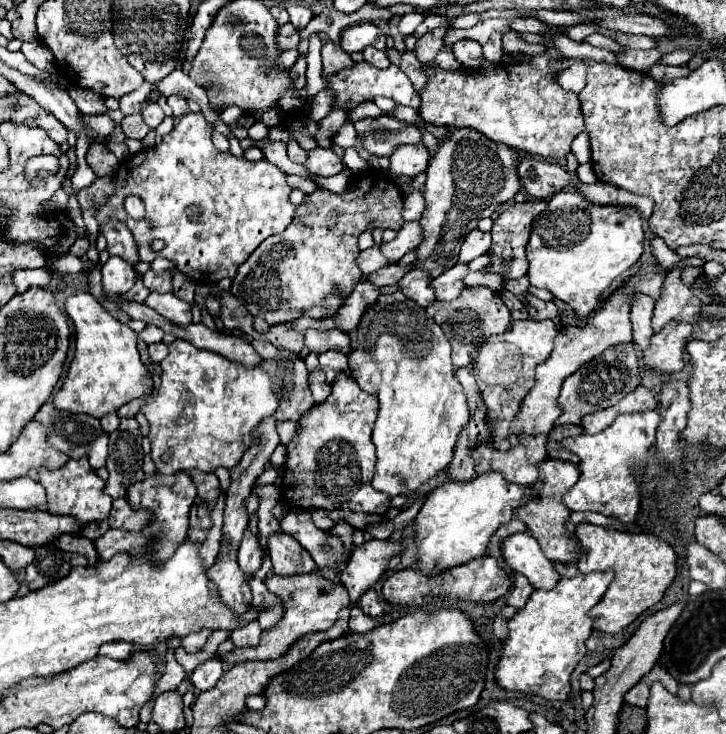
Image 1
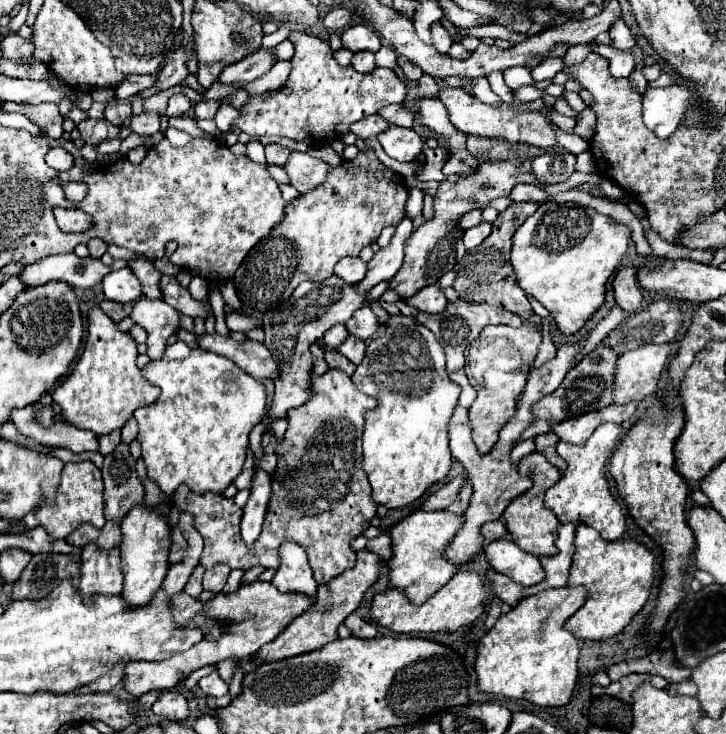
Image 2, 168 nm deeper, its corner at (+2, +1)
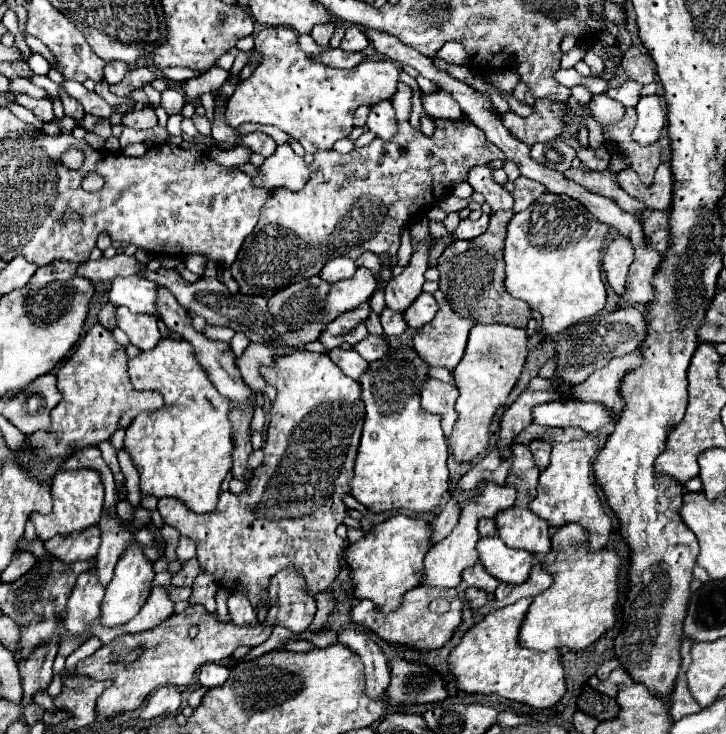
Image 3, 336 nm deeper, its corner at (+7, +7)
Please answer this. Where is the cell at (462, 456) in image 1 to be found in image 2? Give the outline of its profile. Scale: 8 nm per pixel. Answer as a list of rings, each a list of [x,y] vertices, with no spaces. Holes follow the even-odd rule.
[[[466,479],[466,484],[461,489],[456,500],[446,508],[446,512],[454,512],[454,514],[464,514],[469,506],[470,499],[472,496],[472,487],[470,480]]]

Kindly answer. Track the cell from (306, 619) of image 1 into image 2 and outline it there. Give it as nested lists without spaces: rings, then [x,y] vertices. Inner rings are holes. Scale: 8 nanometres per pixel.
[[[254,582],[242,586],[234,594],[216,594],[204,604],[204,616],[218,620],[224,624],[224,630],[218,640],[200,640],[186,652],[172,654],[162,662],[128,662],[124,668],[124,688],[134,698],[140,698],[152,690],[170,690],[176,688],[182,680],[186,680],[194,670],[216,664],[226,658],[246,658],[256,654],[264,644],[272,642],[276,634],[280,634],[292,620],[304,614],[312,606],[312,600],[302,594],[282,594],[270,582]]]

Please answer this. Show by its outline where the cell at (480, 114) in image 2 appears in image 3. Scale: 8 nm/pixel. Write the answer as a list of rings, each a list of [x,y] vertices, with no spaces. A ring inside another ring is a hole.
[[[435,92],[429,96],[423,96],[423,108],[433,118],[445,118],[445,120],[463,120],[463,112],[459,104],[447,92]]]

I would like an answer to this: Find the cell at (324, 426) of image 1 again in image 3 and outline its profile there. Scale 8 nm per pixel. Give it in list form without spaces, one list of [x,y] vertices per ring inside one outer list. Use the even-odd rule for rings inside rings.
[[[303,350],[289,356],[275,356],[273,366],[261,368],[261,376],[265,382],[277,388],[277,398],[271,408],[267,440],[263,444],[265,460],[257,468],[251,488],[239,496],[221,492],[219,504],[211,514],[195,514],[179,498],[161,498],[157,506],[165,524],[177,528],[181,536],[195,540],[199,566],[207,572],[213,572],[219,586],[227,590],[237,590],[243,586],[253,608],[257,608],[261,600],[269,606],[267,580],[287,564],[295,564],[303,572],[311,594],[327,590],[341,572],[345,544],[335,534],[335,528],[349,516],[349,508],[343,504],[343,498],[351,492],[349,482],[355,476],[353,464],[365,418],[357,380],[347,378],[341,368],[329,360],[327,354]]]

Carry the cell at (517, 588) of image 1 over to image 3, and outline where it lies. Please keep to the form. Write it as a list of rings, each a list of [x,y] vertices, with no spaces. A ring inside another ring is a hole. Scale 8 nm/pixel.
[[[477,562],[475,566],[467,568],[463,572],[463,580],[467,582],[467,586],[473,586],[473,588],[479,588],[479,590],[485,590],[485,592],[495,592],[495,588],[499,586],[499,580],[493,578],[491,574],[487,574],[487,570],[483,568],[481,562]]]

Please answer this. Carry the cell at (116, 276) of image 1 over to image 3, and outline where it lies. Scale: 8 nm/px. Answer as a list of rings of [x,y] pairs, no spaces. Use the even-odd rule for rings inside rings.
[[[137,274],[117,276],[111,282],[109,302],[115,306],[127,306],[131,312],[155,312],[155,282],[149,282]]]

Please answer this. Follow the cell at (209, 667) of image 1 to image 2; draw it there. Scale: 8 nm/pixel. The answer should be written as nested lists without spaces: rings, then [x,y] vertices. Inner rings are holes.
[[[208,674],[198,684],[208,696],[224,696],[224,694],[228,694],[228,684],[220,678],[220,674]]]

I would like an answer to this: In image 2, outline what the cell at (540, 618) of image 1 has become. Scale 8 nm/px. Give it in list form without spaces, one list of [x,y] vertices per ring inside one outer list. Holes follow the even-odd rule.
[[[550,588],[520,600],[508,614],[502,614],[476,648],[478,690],[528,700],[536,706],[560,708],[568,704],[578,676],[576,660],[580,648],[578,640],[564,630],[564,622],[582,606],[584,594],[584,588]]]

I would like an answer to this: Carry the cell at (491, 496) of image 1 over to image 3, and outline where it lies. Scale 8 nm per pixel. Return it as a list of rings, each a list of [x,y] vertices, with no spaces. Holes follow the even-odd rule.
[[[397,514],[369,530],[359,542],[351,544],[345,560],[351,566],[355,598],[369,598],[381,612],[395,612],[403,602],[403,594],[423,582],[423,558],[431,546],[431,536],[433,528],[429,522]]]

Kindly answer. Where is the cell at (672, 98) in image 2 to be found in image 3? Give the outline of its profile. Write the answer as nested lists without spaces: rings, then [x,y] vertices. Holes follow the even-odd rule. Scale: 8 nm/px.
[[[659,94],[643,96],[635,108],[637,108],[637,114],[639,114],[639,120],[637,120],[637,126],[633,130],[633,138],[639,144],[657,142],[659,134],[665,126],[665,120],[667,120],[661,96]]]

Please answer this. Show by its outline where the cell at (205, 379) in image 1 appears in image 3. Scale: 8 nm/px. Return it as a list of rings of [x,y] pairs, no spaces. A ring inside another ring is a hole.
[[[161,338],[153,350],[141,352],[133,360],[129,360],[129,376],[135,390],[159,390],[167,410],[167,414],[157,414],[157,410],[141,412],[129,424],[125,434],[125,450],[131,454],[133,464],[139,470],[141,490],[157,498],[163,498],[163,496],[179,498],[193,512],[215,510],[221,480],[231,472],[231,466],[233,466],[231,456],[235,448],[235,438],[233,438],[233,426],[229,420],[231,400],[221,396],[215,390],[215,386],[207,378],[207,372],[197,362],[193,346],[187,340]]]

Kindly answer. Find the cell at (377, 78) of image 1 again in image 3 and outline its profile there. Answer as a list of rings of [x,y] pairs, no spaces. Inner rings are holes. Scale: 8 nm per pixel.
[[[269,26],[257,32],[255,48],[265,56],[249,80],[239,82],[227,102],[225,120],[237,128],[245,122],[271,124],[287,132],[307,152],[329,150],[353,130],[353,114],[359,106],[375,106],[397,92],[399,70],[391,60],[367,60],[351,70],[337,70],[313,60],[299,46],[299,34],[287,26]]]

